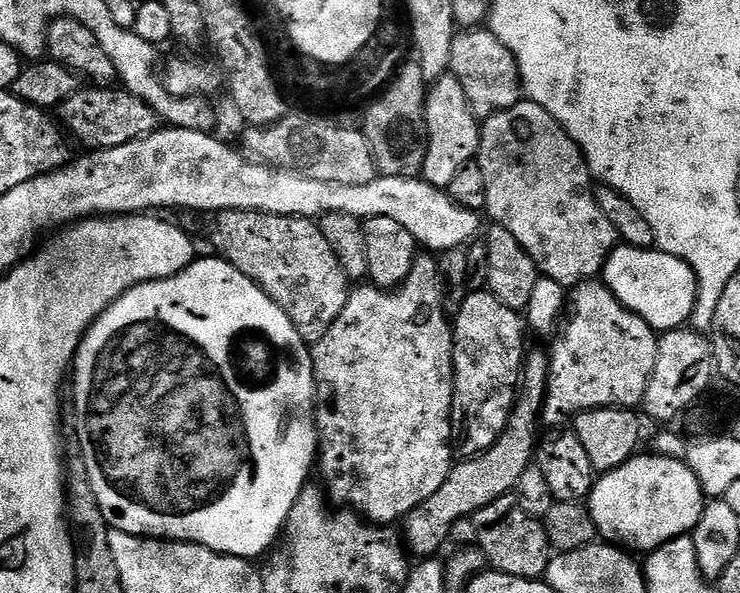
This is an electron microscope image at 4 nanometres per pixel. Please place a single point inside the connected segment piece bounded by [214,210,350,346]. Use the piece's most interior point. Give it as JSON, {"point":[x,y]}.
{"point":[286,256]}

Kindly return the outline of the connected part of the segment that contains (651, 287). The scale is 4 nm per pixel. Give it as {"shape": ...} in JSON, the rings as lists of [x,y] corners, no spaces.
{"shape":[[[621,243],[608,255],[608,260],[604,263],[602,280],[616,295],[618,302],[622,302],[622,306],[641,316],[657,333],[673,332],[675,328],[685,327],[692,319],[692,311],[696,305],[696,275],[690,265],[682,262],[682,258],[674,254],[632,248],[629,244]]]}

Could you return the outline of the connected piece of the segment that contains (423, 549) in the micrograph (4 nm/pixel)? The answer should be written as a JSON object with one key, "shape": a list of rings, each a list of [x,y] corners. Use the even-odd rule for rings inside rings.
{"shape":[[[540,348],[534,349],[533,352],[531,349],[525,355],[518,395],[506,422],[506,430],[502,430],[498,442],[494,442],[494,446],[490,446],[478,456],[461,459],[448,475],[448,481],[438,486],[438,490],[434,490],[434,494],[430,494],[426,502],[419,504],[410,515],[404,517],[402,540],[413,557],[435,557],[439,553],[436,551],[443,544],[449,543],[448,536],[454,522],[473,517],[478,510],[490,506],[490,502],[498,502],[498,498],[515,493],[518,478],[526,474],[536,455],[540,428],[542,429],[544,395],[548,393],[549,359],[549,353]]]}

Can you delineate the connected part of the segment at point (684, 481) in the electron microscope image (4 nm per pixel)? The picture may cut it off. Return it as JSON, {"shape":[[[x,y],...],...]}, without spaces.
{"shape":[[[637,454],[613,472],[603,473],[593,483],[592,493],[588,495],[586,501],[588,513],[592,515],[597,533],[607,543],[623,546],[628,550],[641,548],[644,554],[652,553],[672,539],[691,534],[702,518],[706,503],[706,497],[700,491],[700,483],[694,470],[690,470],[690,466],[684,463],[683,459],[659,454],[651,455]]]}

